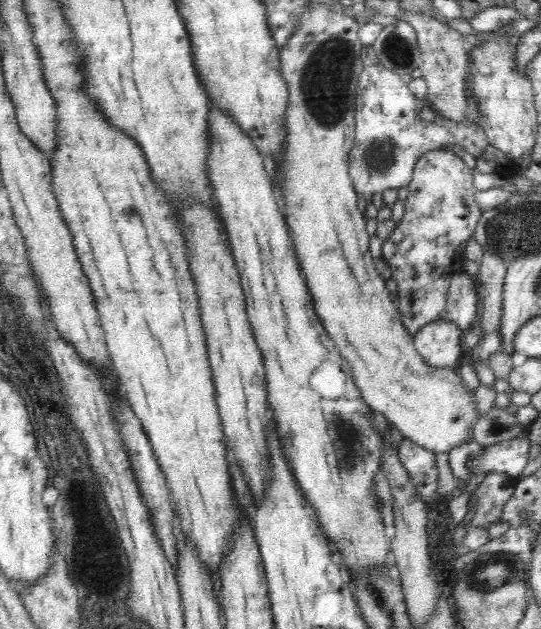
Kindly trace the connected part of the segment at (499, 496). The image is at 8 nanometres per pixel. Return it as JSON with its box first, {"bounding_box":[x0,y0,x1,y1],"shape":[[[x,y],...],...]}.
{"bounding_box":[469,471,519,539],"shape":[[[506,471],[488,474],[474,491],[474,506],[469,504],[471,524],[485,528],[492,539],[510,530],[503,519],[503,508],[511,499],[518,482],[519,478],[509,476]]]}

